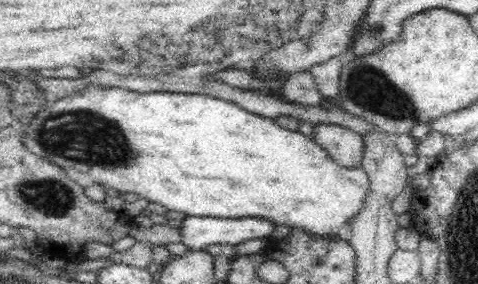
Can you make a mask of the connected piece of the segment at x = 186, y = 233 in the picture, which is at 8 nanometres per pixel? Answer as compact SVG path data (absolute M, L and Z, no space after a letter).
M185 217L178 228L180 231L179 246L186 251L206 251L211 245L239 245L252 239L268 237L274 230L273 223L257 218L243 218L243 220L227 220L211 217Z

